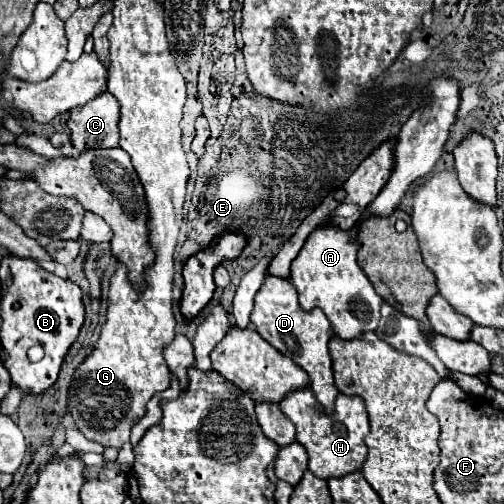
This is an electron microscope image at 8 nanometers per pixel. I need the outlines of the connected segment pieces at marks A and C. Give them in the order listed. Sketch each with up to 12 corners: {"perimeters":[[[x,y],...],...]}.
{"perimeters":[[[317,227],[291,263],[305,311],[341,339],[377,329],[383,299],[349,231]],[[103,91],[75,107],[77,151],[119,145],[119,103]]]}

